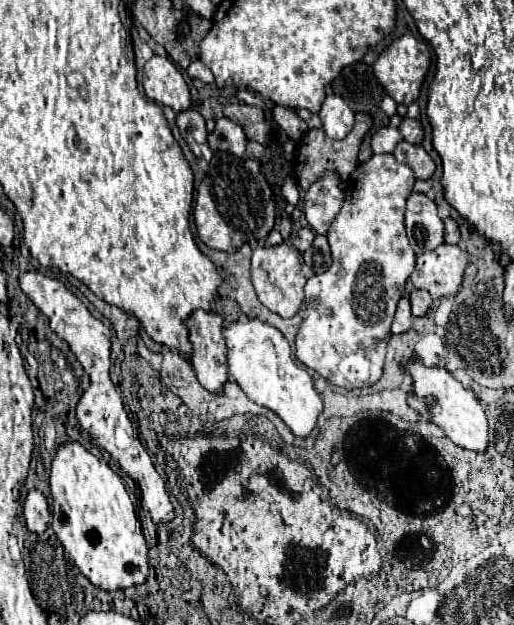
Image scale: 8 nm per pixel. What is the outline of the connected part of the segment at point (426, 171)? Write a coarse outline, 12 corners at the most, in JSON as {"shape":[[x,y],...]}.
{"shape":[[401,141],[393,155],[427,181],[435,163],[421,145]]}

